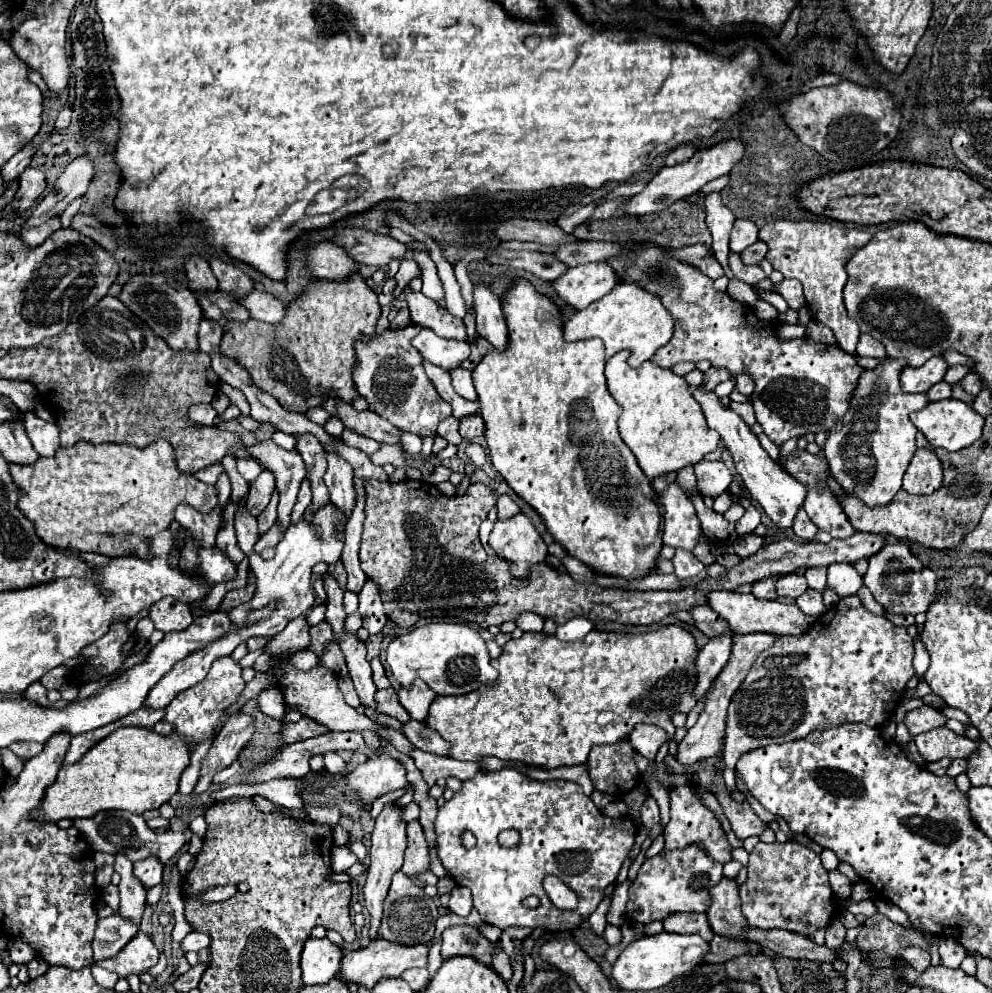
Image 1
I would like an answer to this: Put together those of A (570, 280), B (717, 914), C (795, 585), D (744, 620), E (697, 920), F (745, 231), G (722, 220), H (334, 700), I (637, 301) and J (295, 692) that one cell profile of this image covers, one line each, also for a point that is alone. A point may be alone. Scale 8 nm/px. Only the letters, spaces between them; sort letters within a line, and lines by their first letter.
A
B
C
D
E
F
G
H J
I

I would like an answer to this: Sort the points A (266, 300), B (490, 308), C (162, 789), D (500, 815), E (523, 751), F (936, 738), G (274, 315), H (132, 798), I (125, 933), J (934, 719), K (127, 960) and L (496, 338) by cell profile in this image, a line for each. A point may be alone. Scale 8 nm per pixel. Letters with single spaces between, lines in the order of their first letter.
A G
B L
C H
D
E
F
I
J
K

